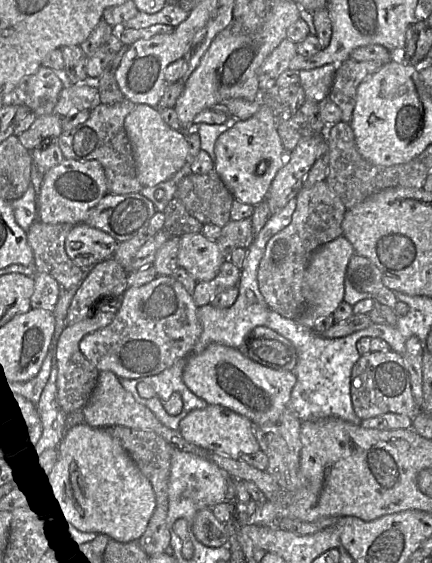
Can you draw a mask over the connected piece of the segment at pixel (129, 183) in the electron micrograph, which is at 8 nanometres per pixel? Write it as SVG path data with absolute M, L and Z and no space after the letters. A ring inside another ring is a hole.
M126 98L115 104L97 104L90 110L90 116L85 122L63 132L56 140L65 158L78 161L97 160L102 164L108 193L122 195L139 193L143 189L137 177L133 148L124 126L125 118L136 105Z

